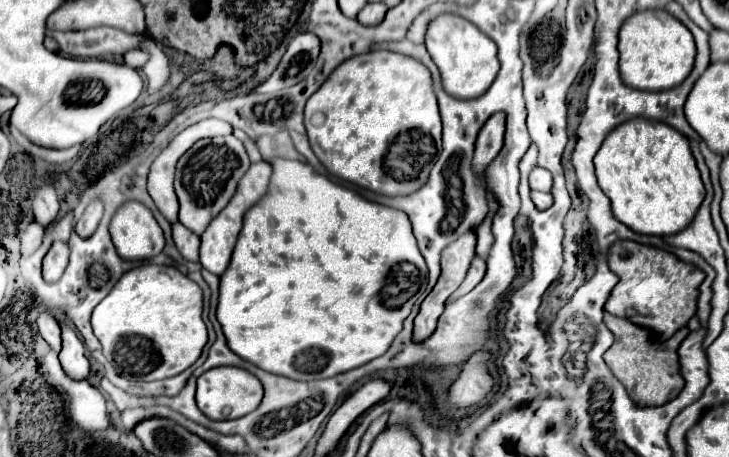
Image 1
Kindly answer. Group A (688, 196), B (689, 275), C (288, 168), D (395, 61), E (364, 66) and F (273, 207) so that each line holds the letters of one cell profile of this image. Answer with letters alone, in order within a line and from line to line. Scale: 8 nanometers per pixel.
A
B
C F
D E

